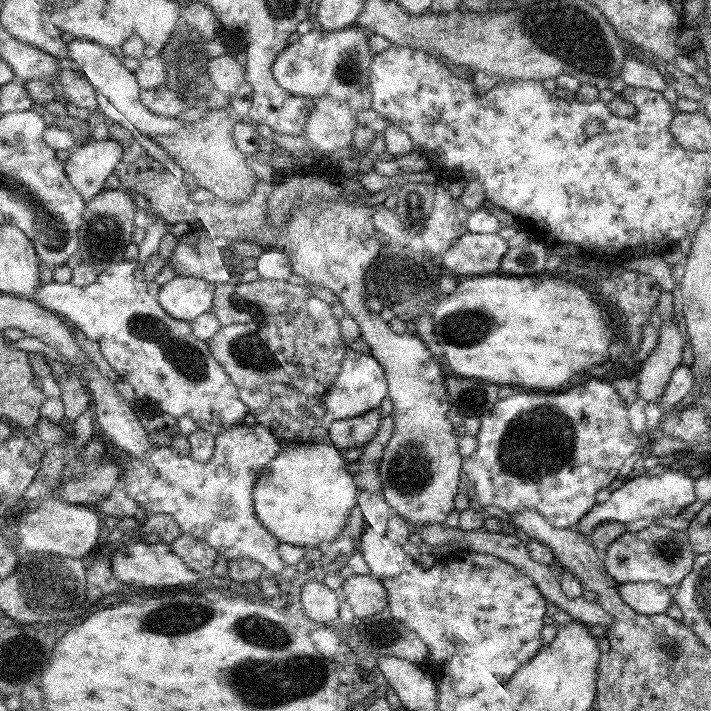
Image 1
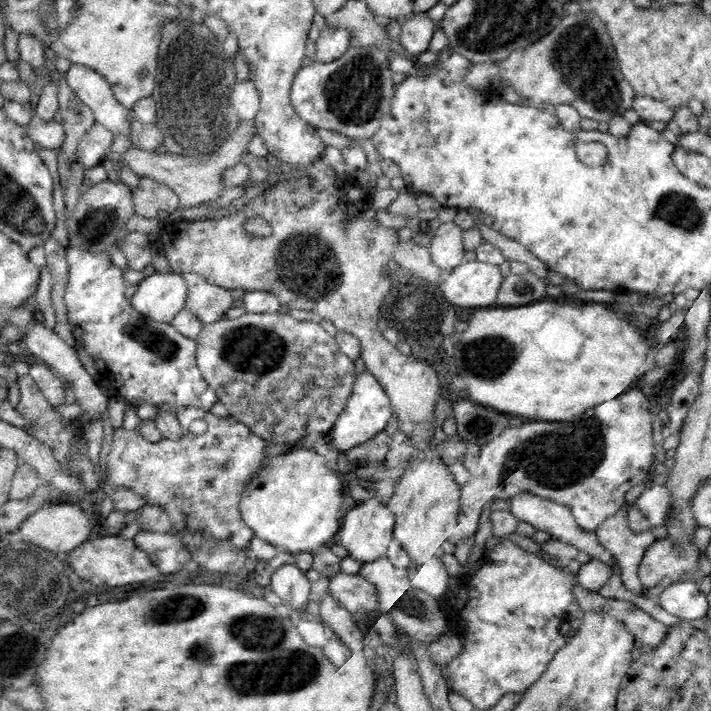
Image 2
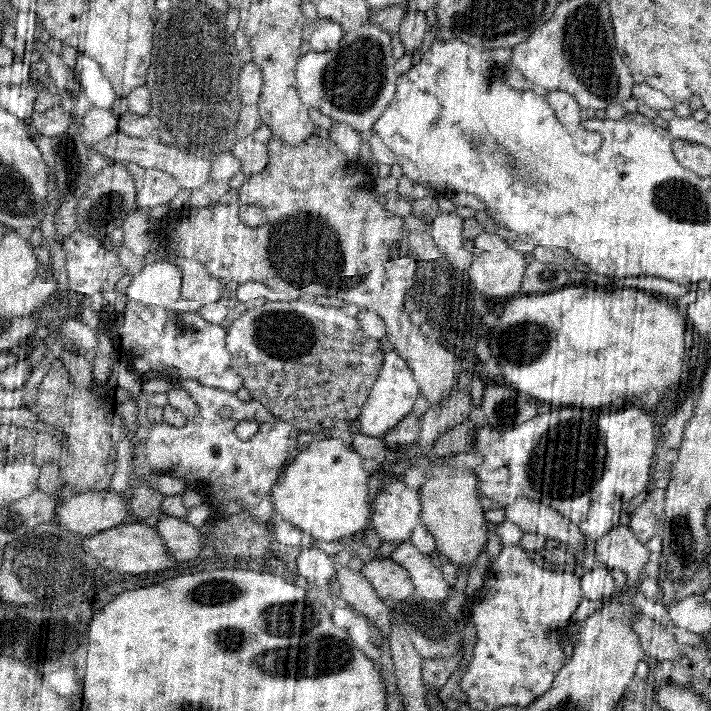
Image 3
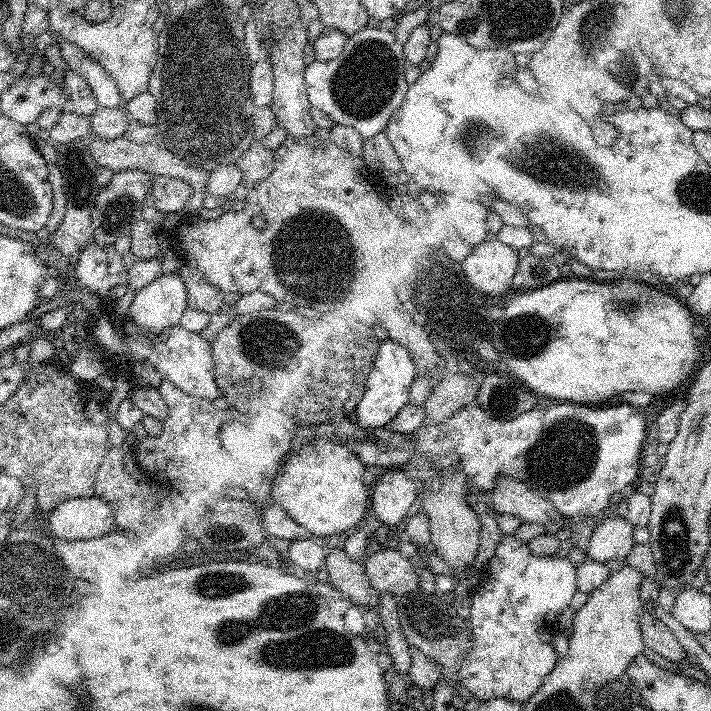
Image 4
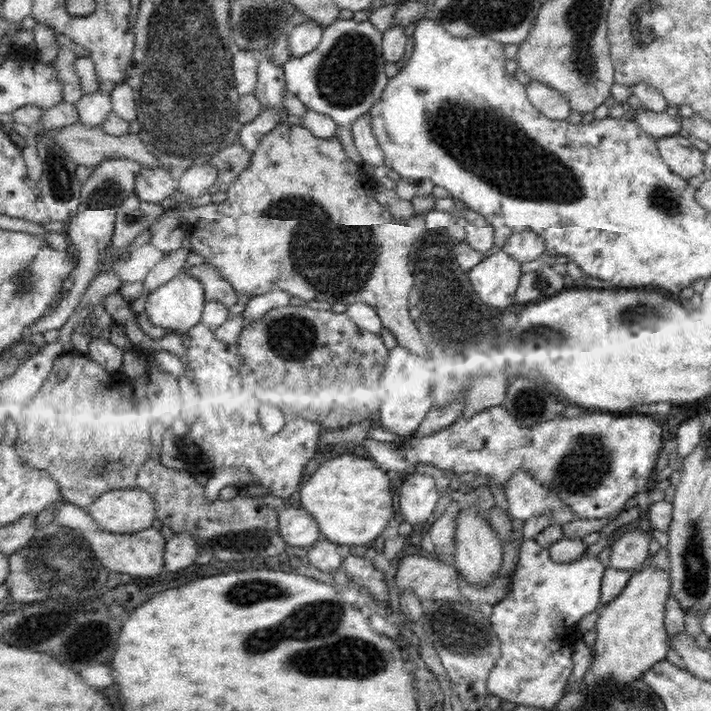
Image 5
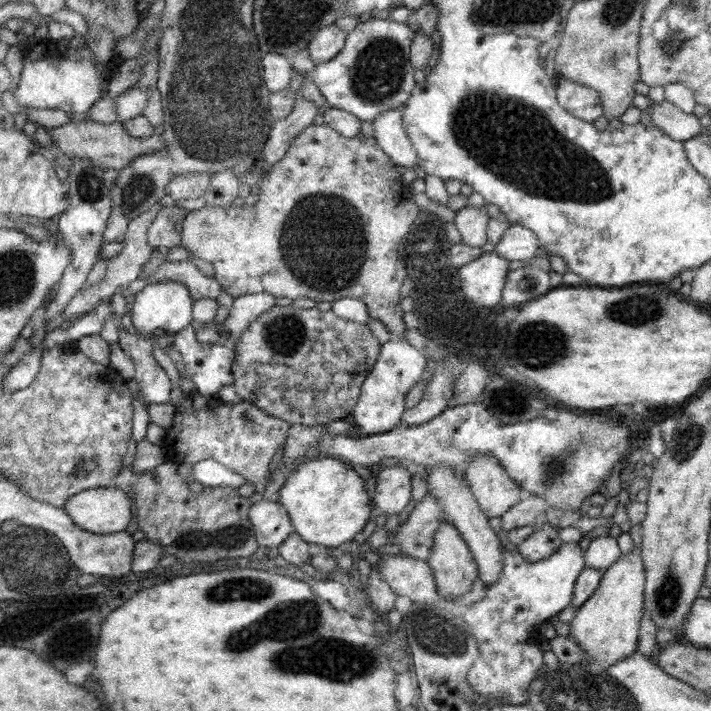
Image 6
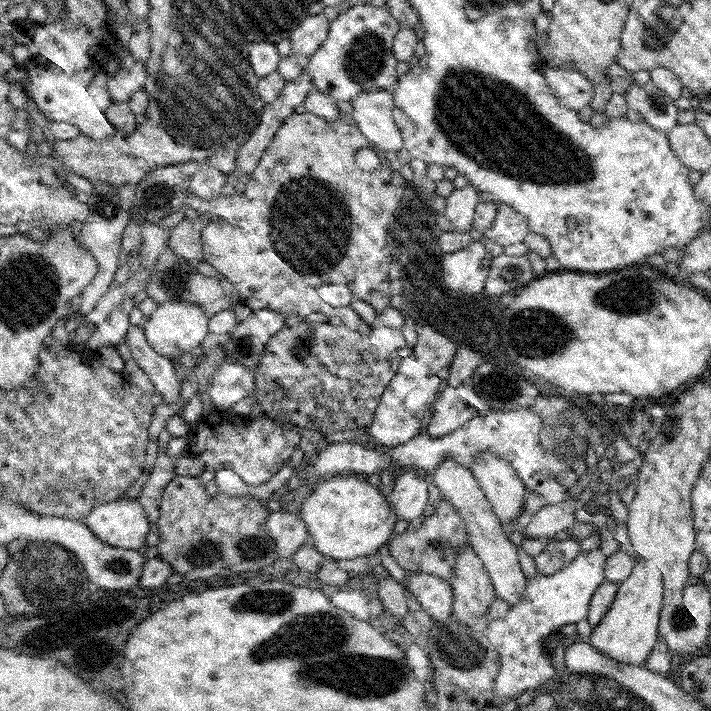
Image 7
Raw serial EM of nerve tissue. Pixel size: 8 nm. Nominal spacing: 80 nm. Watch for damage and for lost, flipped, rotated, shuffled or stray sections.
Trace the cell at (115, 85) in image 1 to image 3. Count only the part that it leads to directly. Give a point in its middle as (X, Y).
(95, 85)

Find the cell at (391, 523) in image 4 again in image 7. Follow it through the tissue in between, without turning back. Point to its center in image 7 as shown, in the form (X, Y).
(409, 493)

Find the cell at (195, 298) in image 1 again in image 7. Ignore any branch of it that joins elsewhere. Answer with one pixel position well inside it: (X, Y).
(177, 326)

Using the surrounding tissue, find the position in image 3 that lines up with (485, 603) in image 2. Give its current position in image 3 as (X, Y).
(488, 615)

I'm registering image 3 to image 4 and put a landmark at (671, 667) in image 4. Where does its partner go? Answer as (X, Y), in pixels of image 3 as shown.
(678, 674)

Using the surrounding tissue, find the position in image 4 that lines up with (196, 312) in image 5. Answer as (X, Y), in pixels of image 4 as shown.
(178, 318)

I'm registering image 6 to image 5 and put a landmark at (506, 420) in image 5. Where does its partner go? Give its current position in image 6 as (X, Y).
(478, 420)

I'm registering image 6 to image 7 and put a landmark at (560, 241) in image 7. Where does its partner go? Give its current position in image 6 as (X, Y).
(576, 254)

